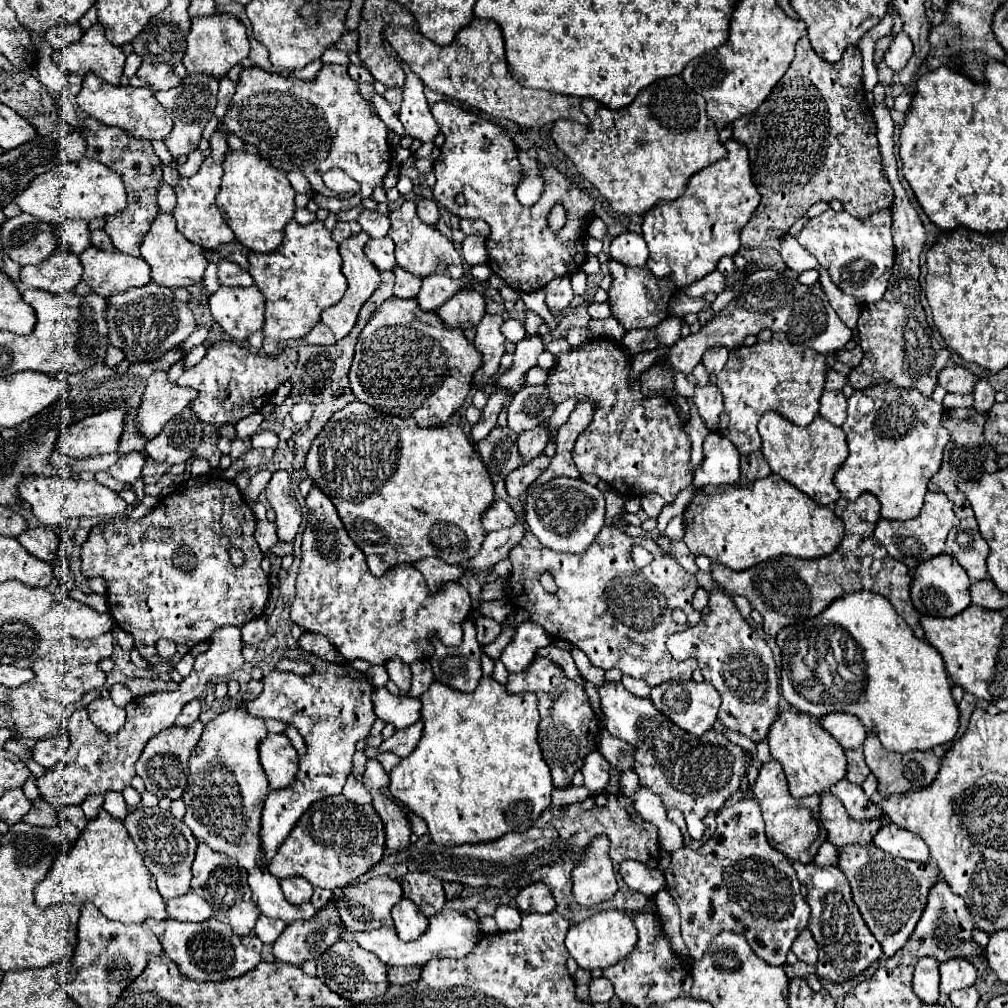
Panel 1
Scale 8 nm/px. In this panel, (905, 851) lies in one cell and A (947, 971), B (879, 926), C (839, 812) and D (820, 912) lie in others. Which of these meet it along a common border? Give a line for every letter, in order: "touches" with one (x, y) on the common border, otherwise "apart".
A: apart
B: touches (900, 857)
C: touches (876, 834)
D: apart

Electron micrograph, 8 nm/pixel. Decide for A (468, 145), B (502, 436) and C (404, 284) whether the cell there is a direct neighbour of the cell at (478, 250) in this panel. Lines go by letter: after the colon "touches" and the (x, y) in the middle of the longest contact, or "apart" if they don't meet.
A: touches (486, 250)
B: apart
C: apart

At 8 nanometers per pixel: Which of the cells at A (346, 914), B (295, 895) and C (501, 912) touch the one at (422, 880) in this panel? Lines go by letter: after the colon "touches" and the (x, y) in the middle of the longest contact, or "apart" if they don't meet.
A: touches (401, 888)
B: apart
C: apart

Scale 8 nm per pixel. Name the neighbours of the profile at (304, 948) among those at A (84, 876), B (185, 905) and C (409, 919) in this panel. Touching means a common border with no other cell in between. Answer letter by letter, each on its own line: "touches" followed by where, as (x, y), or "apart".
A: apart
B: apart
C: apart

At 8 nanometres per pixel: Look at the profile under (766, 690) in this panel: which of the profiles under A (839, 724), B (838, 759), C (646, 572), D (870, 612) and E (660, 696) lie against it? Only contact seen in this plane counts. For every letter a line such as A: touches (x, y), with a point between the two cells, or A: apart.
A: apart
B: touches (772, 724)
C: touches (677, 632)
D: touches (779, 685)
E: touches (718, 694)

